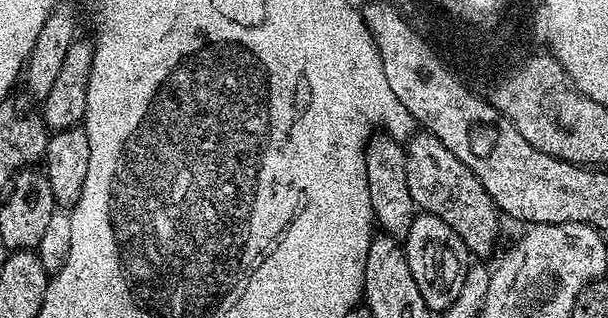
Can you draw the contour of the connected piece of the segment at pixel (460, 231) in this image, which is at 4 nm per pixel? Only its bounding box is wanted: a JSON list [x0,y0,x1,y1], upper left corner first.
[405,129,500,256]

